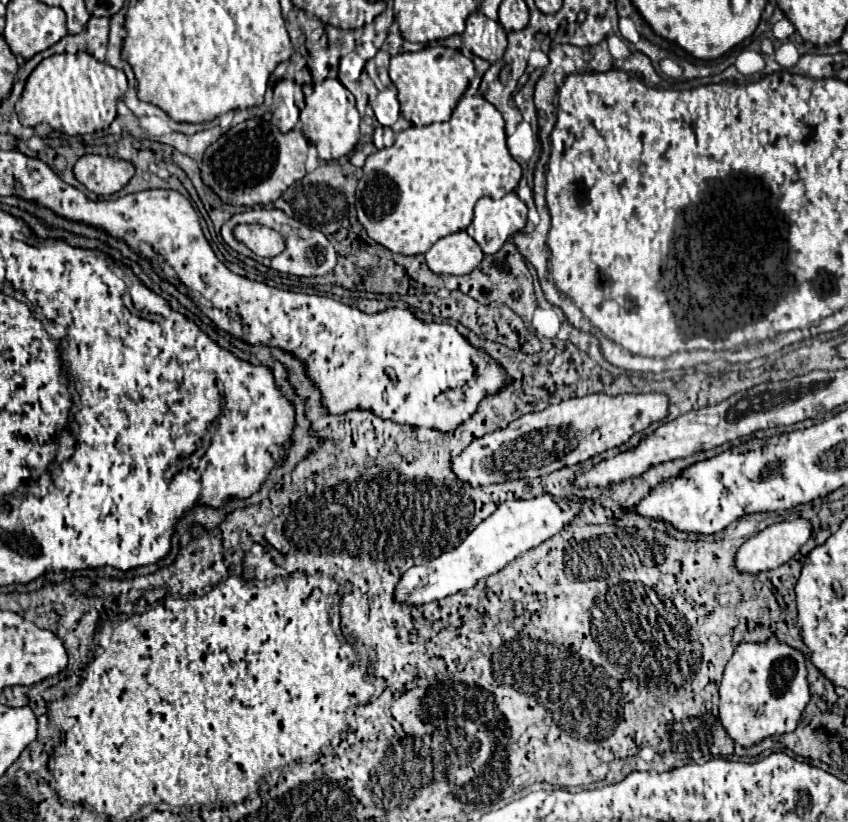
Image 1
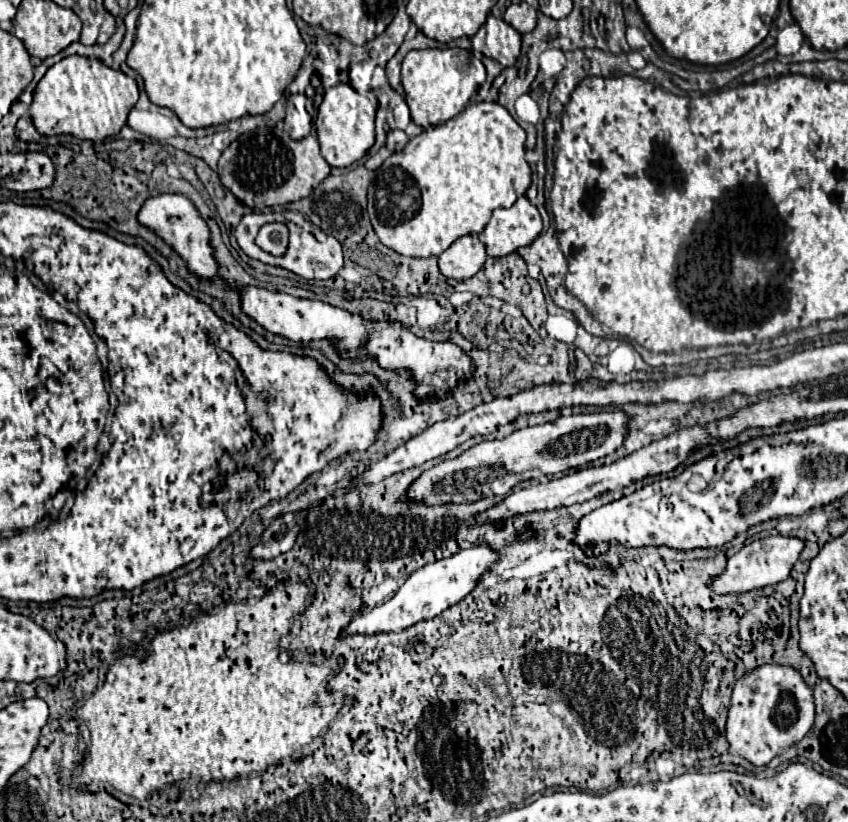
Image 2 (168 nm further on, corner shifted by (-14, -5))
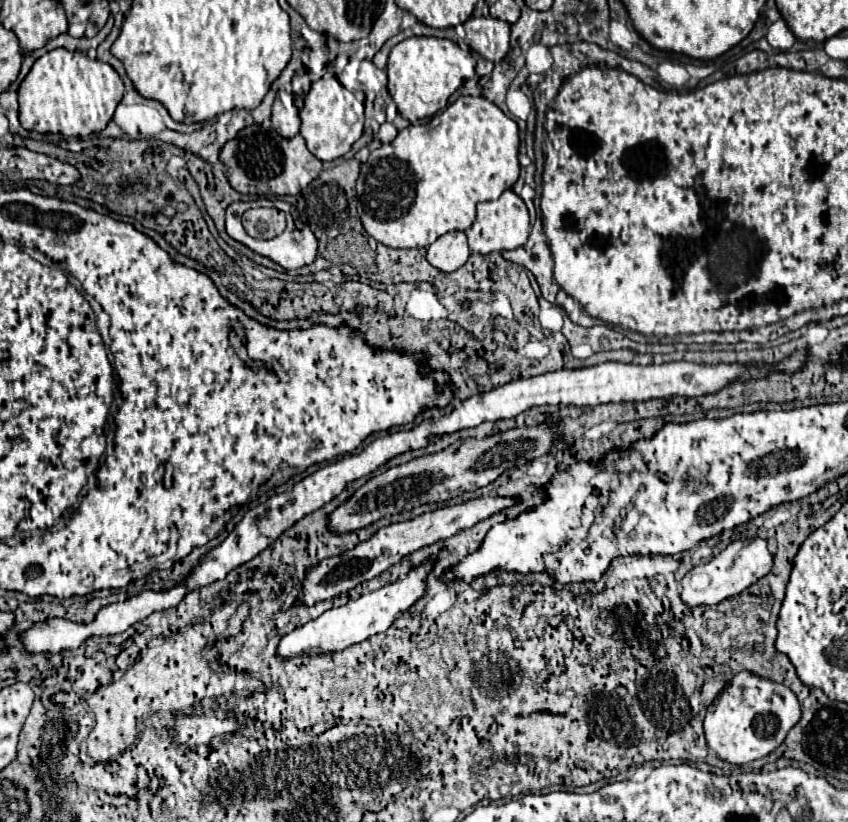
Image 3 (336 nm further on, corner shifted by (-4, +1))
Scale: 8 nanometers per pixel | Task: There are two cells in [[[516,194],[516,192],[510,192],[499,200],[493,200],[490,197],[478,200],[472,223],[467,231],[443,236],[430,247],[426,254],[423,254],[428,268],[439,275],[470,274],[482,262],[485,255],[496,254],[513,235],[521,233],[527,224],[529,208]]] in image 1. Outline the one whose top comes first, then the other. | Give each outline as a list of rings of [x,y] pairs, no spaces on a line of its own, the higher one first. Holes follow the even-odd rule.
[[[510,192],[499,200],[493,200],[490,197],[478,200],[474,208],[472,223],[467,228],[467,234],[476,240],[485,255],[496,254],[504,243],[525,228],[529,208],[516,194],[516,192]]]
[[[467,231],[443,236],[423,255],[434,274],[456,276],[470,274],[485,256]]]

